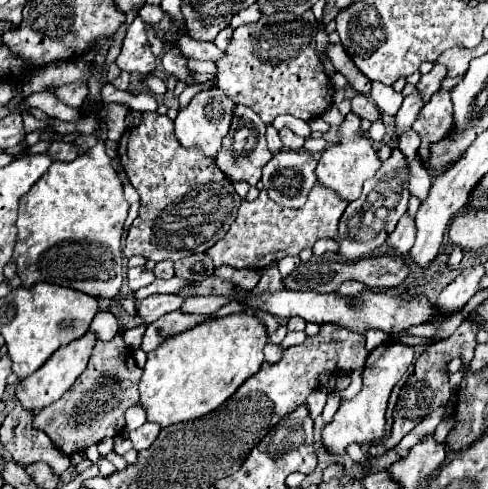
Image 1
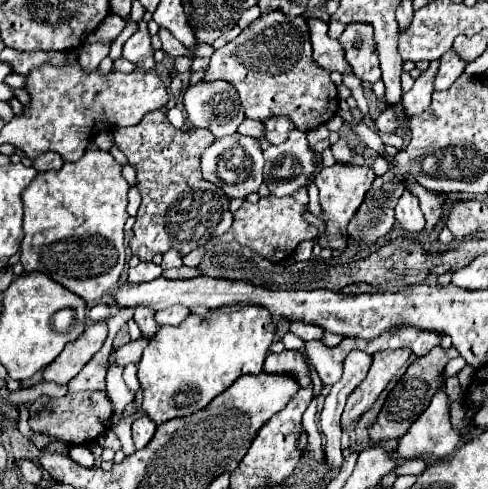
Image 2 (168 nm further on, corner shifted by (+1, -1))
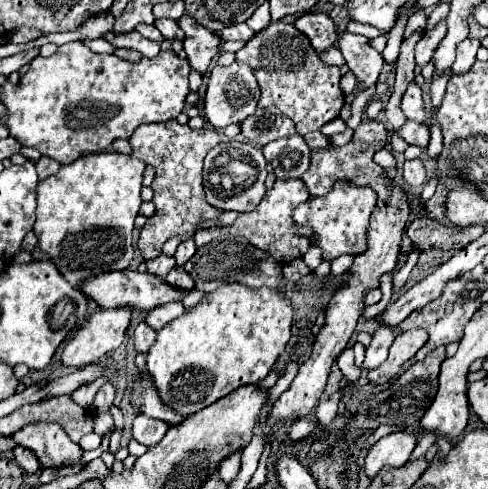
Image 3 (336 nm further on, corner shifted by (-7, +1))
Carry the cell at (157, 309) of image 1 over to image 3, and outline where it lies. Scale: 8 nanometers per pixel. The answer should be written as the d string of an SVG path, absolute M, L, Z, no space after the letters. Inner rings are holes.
M144 320L138 322L138 326L136 326L136 330L134 330L134 344L136 344L136 350L146 354L146 352L150 350L150 346L154 344L154 340L156 340L156 330L150 328L148 324L144 324Z

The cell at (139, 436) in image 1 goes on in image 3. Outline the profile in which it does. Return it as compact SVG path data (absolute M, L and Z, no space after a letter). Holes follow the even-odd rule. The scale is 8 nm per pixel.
M136 416L136 420L134 420L134 428L132 428L132 436L140 442L140 444L144 444L144 446L148 446L148 448L152 448L152 446L156 446L162 438L164 438L164 434L168 432L168 424L164 424L162 420L152 420L152 418L148 418L148 416Z

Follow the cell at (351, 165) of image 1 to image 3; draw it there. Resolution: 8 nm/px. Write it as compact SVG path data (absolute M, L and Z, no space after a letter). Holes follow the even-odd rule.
M336 180L326 196L318 196L300 204L294 210L294 220L302 226L310 226L318 234L318 244L322 248L324 260L338 258L342 254L360 254L366 250L366 232L370 214L376 208L376 192L368 186L348 184L346 180Z

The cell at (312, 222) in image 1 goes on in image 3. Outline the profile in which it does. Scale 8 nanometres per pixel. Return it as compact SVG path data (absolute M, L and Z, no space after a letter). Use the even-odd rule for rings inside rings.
M276 180L270 190L266 190L262 202L252 212L244 212L238 216L238 220L228 228L228 232L244 236L250 244L256 248L270 252L276 262L284 264L294 258L302 258L308 250L310 240L296 234L296 222L292 220L292 212L298 204L306 202L310 198L308 188L302 180Z

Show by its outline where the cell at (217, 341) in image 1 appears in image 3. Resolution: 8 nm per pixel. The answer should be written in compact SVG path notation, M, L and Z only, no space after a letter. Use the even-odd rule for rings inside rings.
M228 284L206 294L204 302L186 310L178 320L158 330L156 342L148 350L148 372L164 404L180 416L190 416L218 398L230 394L244 384L260 384L290 340L292 306L282 292L272 288L248 288L242 284Z

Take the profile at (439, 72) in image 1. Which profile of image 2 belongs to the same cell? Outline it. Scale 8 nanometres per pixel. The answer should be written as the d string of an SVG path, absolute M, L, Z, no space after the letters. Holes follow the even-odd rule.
M454 48L448 50L440 58L440 70L438 70L438 76L436 76L436 82L434 82L434 90L450 88L460 78L464 68L466 68L466 62L456 54L456 50Z

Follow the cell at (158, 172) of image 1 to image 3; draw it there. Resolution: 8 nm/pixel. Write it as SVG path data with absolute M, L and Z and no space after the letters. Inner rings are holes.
M168 120L158 124L142 124L128 138L128 142L132 146L130 156L154 166L156 170L152 182L154 190L152 202L156 206L156 212L146 220L138 240L138 248L144 260L152 260L162 254L162 244L168 238L178 236L180 240L188 240L194 236L194 232L200 228L202 222L218 218L222 214L218 208L212 208L206 202L202 188L202 160L206 152L212 150L222 140L216 130L206 130L206 128L192 130L188 126L178 124L176 120Z

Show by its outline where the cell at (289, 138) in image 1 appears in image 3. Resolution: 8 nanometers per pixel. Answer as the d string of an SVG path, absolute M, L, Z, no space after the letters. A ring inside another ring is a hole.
M258 108L242 122L242 136L256 146L264 146L294 132L296 128L292 120L288 120L288 116L284 116L278 108Z

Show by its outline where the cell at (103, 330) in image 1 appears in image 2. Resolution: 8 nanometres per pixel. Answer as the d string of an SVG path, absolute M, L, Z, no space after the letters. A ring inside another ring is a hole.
M112 366L108 370L108 374L106 374L106 392L108 392L108 398L110 398L112 408L114 408L110 424L118 426L118 422L124 414L124 408L134 400L134 392L122 380L122 368L120 366Z

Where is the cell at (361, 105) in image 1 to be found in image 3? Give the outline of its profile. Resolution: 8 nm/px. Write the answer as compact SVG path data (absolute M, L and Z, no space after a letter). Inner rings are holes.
M406 120L404 126L400 126L398 130L394 130L398 136L402 136L408 144L416 144L416 146L426 146L430 140L428 134L428 126L426 124L416 124L412 120Z

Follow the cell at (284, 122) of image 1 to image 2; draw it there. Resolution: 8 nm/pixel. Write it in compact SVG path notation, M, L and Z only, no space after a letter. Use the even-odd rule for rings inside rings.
M292 130L288 140L264 150L264 178L272 194L288 196L306 184L306 178L316 170L316 156L308 148L306 134Z

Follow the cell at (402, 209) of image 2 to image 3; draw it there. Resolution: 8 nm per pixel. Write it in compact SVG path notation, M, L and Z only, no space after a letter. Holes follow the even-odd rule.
M406 160L404 162L404 180L410 186L424 186L426 172L420 160Z

